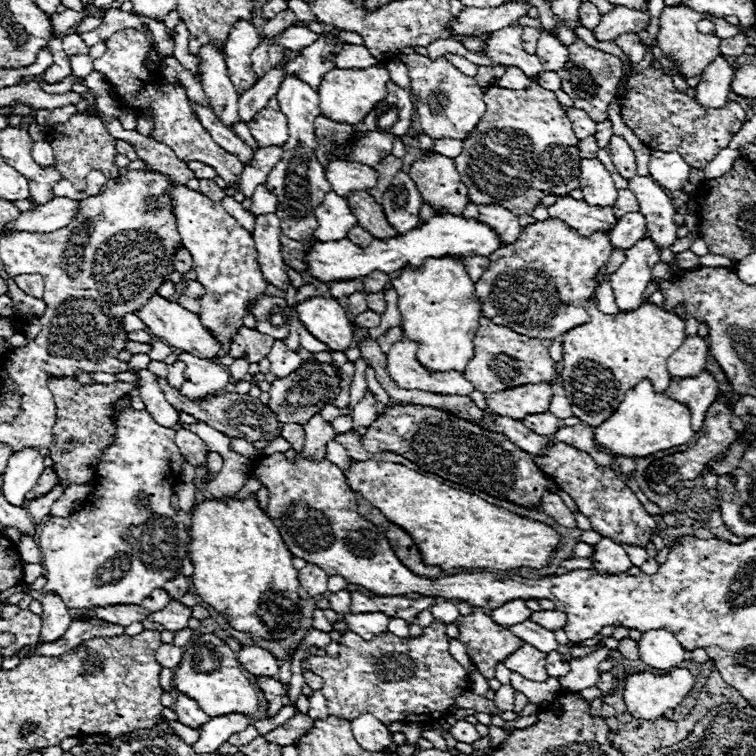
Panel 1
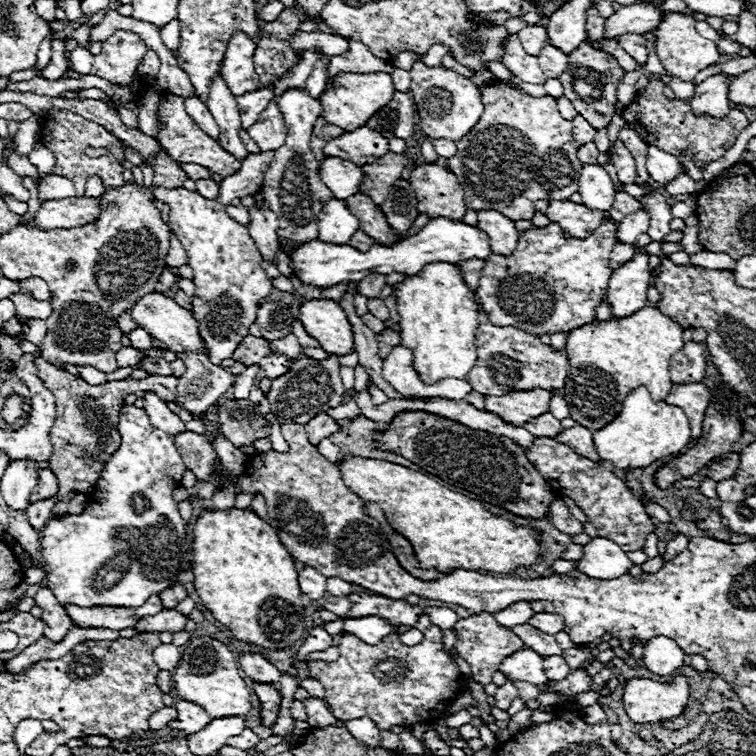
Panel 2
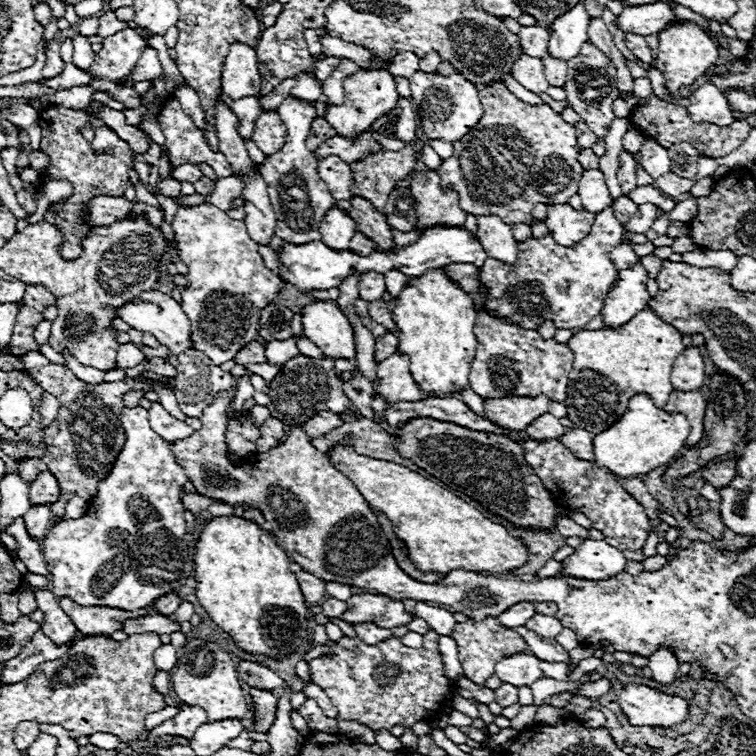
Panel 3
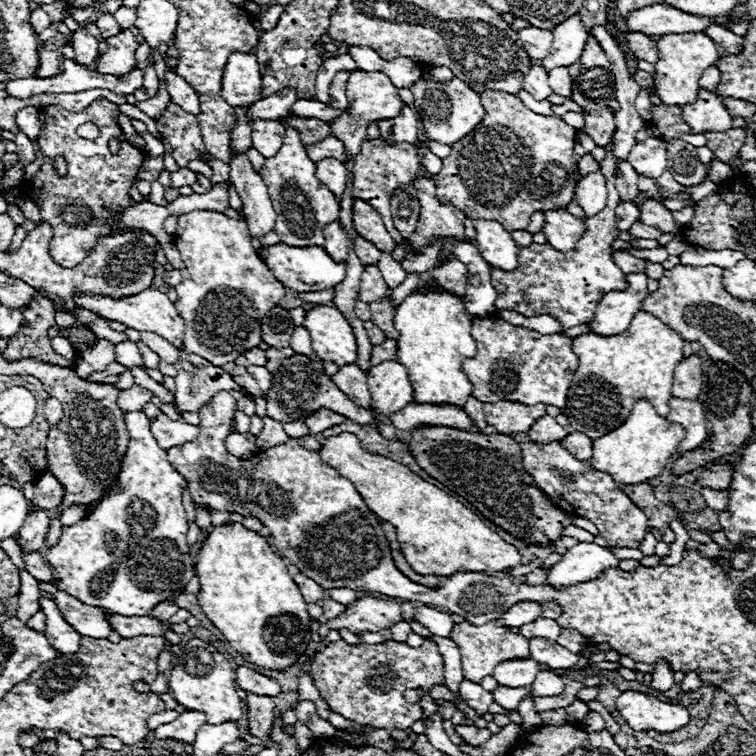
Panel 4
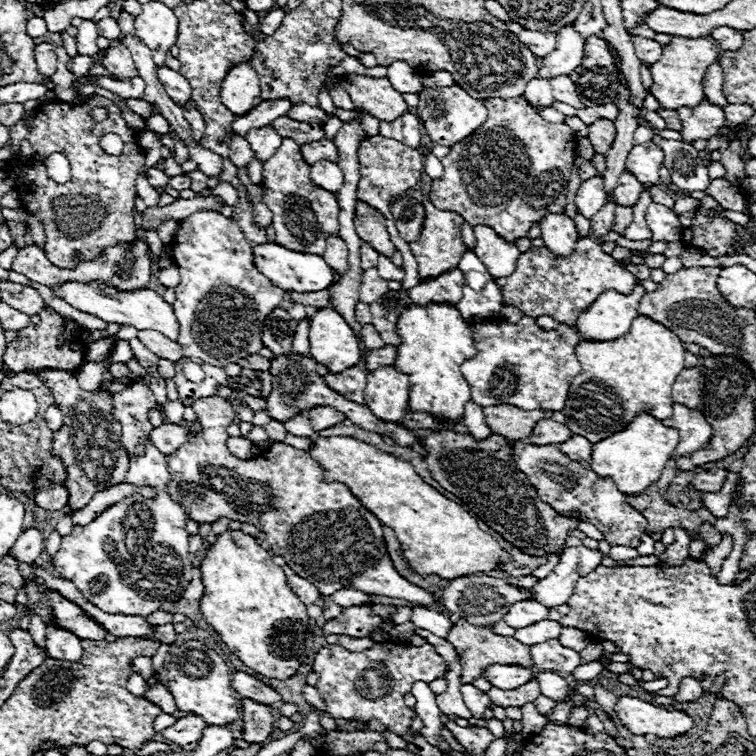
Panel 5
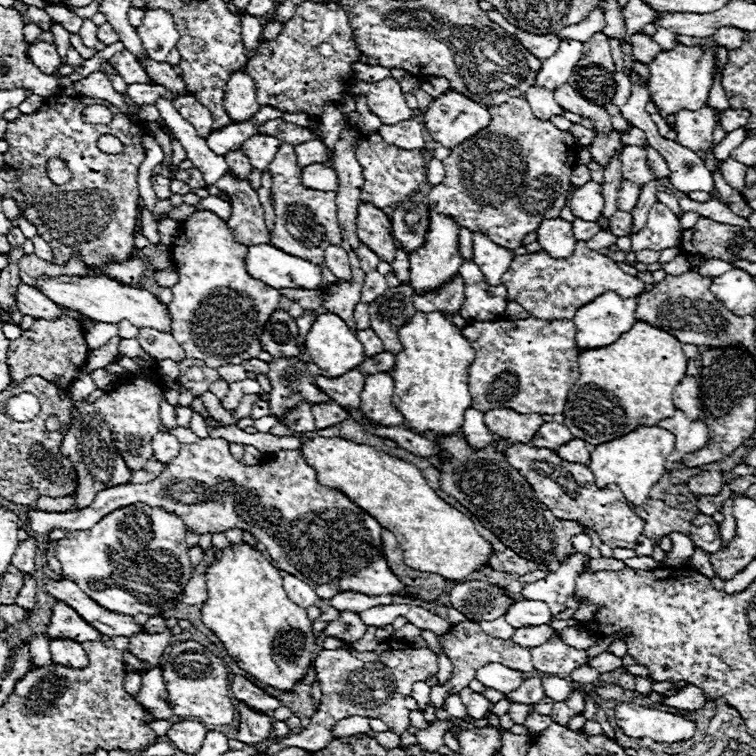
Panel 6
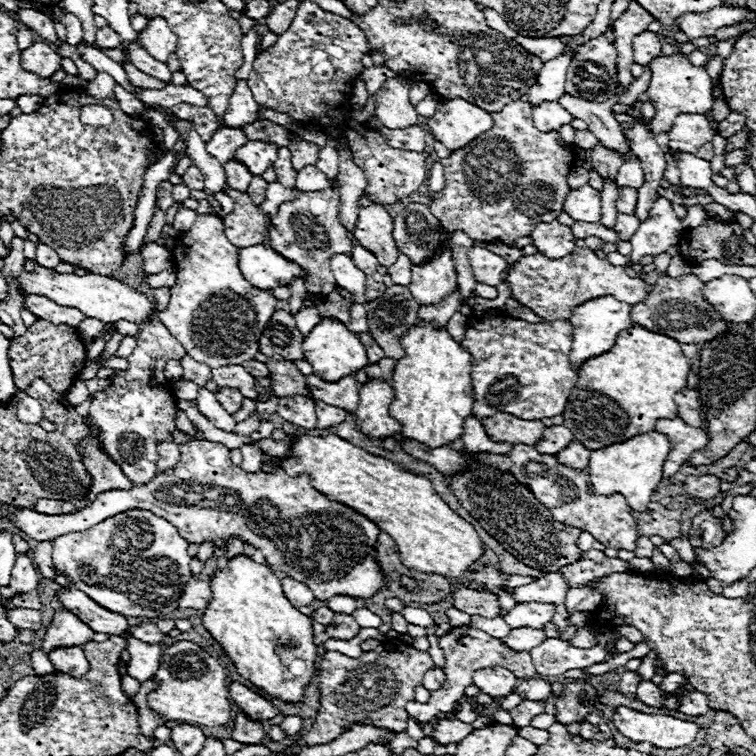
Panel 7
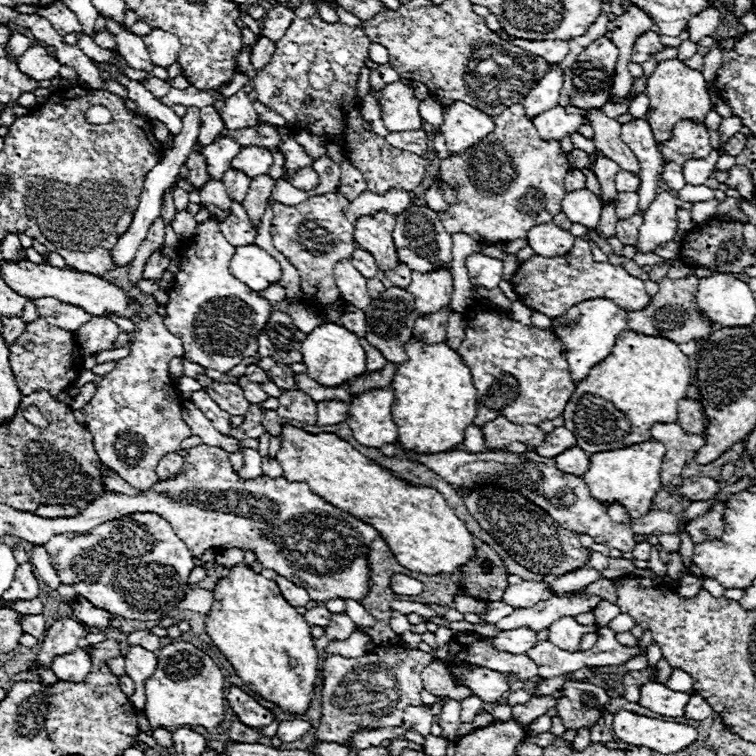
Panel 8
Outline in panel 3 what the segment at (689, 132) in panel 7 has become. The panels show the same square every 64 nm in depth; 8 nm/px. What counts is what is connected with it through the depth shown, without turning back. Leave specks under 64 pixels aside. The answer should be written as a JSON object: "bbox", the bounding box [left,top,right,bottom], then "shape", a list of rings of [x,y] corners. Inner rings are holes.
{"bbox":[686,82,734,128],"shape":[[[712,82],[696,88],[694,96],[690,96],[690,100],[686,102],[686,110],[696,124],[710,122],[720,128],[730,126],[730,116],[734,116],[726,102],[726,96]]]}

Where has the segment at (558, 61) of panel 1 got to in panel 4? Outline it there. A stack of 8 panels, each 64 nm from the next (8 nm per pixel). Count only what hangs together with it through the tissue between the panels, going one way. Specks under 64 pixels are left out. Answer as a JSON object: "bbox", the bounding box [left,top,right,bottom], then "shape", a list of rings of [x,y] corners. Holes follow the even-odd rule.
{"bbox":[548,68,574,100],"shape":[[[554,68],[548,74],[548,84],[550,84],[554,94],[560,94],[566,100],[572,100],[572,84],[574,82],[572,82],[572,78],[568,74],[568,68]]]}

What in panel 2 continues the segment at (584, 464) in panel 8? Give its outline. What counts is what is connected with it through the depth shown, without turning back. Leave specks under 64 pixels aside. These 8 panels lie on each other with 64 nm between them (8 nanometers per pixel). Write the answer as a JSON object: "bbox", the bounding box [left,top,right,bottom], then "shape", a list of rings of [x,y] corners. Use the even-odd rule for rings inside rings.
{"bbox":[556,426,598,460],"shape":[[[582,426],[566,428],[558,434],[556,440],[562,440],[562,444],[570,444],[570,448],[574,448],[574,452],[578,452],[578,456],[598,460],[594,440],[592,440],[592,432],[588,428],[582,428]]]}

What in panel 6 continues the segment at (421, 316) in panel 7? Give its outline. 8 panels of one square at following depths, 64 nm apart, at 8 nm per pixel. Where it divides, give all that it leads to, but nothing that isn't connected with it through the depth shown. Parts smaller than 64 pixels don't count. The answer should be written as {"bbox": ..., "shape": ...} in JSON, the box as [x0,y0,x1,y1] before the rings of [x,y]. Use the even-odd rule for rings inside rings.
{"bbox":[414,276,464,316],"shape":[[[456,276],[450,284],[442,286],[438,292],[430,296],[418,296],[414,294],[414,306],[418,312],[430,314],[430,312],[444,312],[448,316],[458,314],[460,306],[464,302],[464,282],[460,276]]]}

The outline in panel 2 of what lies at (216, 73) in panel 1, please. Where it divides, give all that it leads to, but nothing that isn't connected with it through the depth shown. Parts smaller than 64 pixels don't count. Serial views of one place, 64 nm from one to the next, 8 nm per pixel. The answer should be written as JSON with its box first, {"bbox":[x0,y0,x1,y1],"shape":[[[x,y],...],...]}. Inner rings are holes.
{"bbox":[206,74,248,162],"shape":[[[220,74],[212,82],[210,98],[208,98],[206,106],[208,106],[210,114],[214,116],[214,120],[218,122],[218,128],[220,128],[218,144],[228,154],[232,154],[236,160],[242,162],[248,156],[248,150],[244,148],[244,144],[238,136],[240,114],[238,114],[238,108],[236,108],[236,96],[232,96],[232,92],[228,90],[228,86],[224,84]]]}

